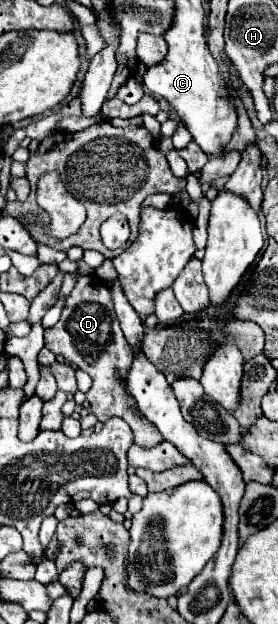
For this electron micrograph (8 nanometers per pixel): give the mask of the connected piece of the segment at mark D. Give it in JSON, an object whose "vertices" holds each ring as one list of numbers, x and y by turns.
{"vertices":[[94,275,78,277,74,291,66,299,60,321,46,331,46,347,54,355,62,355,66,361,76,363,92,377,92,387,86,399,96,413,98,421,108,421,112,417,122,417,134,431,134,443,142,447,154,447,164,441,156,425,140,415,140,409,130,393,126,393,126,373,134,361,134,353,124,339,124,333,114,317,114,301,110,301,110,285]]}

